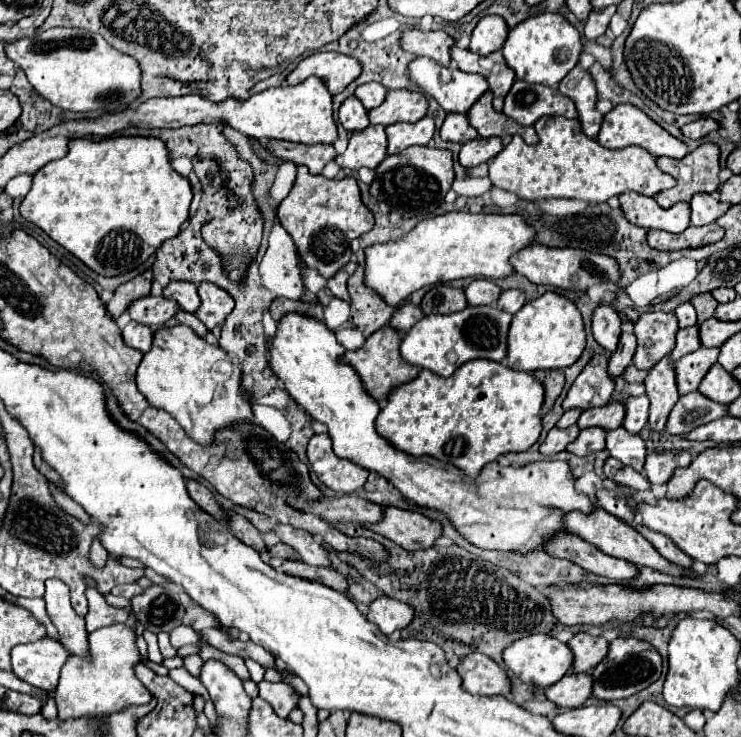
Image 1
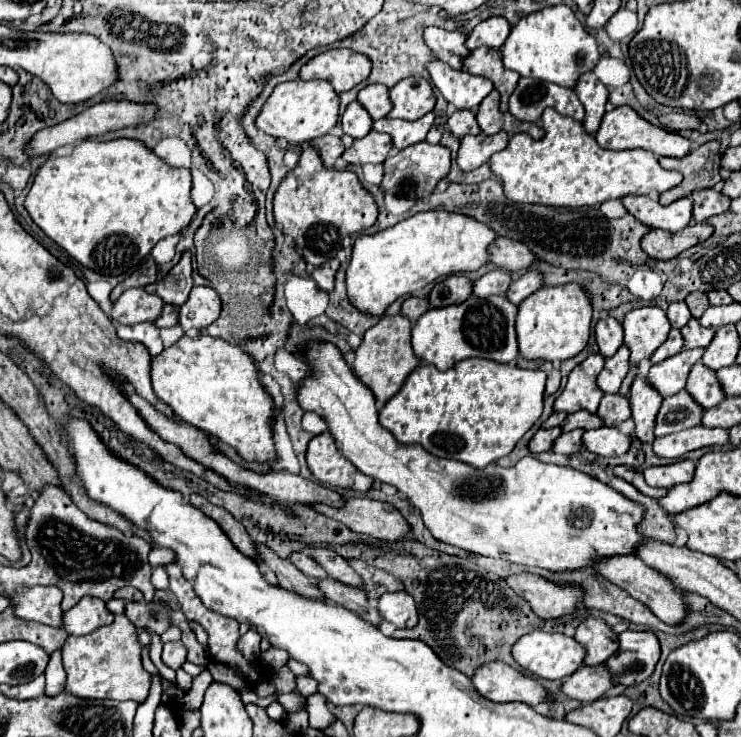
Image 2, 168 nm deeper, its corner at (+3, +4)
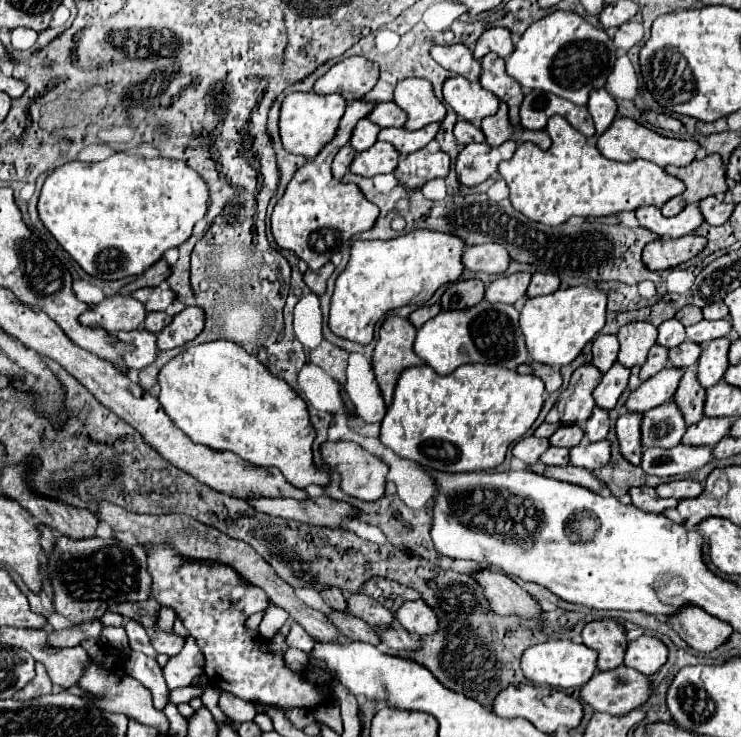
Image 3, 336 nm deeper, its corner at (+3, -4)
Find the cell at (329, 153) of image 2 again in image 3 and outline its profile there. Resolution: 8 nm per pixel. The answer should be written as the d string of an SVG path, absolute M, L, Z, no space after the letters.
M348 144L338 150L338 154L334 156L334 162L332 162L332 174L336 180L340 180L348 172L348 166L354 160L354 156L356 156L356 150Z

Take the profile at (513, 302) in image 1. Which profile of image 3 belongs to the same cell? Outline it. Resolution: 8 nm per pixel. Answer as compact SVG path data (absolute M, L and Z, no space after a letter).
M534 274L524 298L534 298L534 296L550 294L550 292L558 290L558 286L560 286L560 278L558 276L554 276L554 274Z

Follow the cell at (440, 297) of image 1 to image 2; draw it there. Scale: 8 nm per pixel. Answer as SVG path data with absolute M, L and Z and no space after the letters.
M448 276L442 282L438 282L428 300L430 306L442 308L442 306L452 306L452 304L462 304L466 298L472 294L472 282L464 276Z

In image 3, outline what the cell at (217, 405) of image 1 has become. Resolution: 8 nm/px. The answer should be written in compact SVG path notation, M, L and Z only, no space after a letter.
M228 340L190 346L160 370L158 382L162 388L158 402L192 442L214 450L232 450L254 466L276 466L296 488L306 488L308 484L328 484L328 474L312 466L312 442L316 434L308 418L306 402L284 380L272 376L266 366L250 356L242 346Z

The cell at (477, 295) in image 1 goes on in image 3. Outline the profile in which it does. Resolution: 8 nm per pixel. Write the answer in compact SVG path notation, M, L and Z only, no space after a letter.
M526 272L496 278L492 284L486 286L484 300L502 302L502 304L514 304L516 300L524 298L528 282L530 282L530 274L526 274Z

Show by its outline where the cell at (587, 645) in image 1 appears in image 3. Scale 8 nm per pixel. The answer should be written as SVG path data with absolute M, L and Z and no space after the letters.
M610 618L588 622L582 630L582 642L598 652L598 670L614 670L620 666L628 646L624 626Z

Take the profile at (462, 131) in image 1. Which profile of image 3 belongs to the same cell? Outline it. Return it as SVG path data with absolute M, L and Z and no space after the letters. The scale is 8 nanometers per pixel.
M458 120L456 126L454 126L454 136L456 136L456 142L460 146L466 146L470 142L484 142L484 134L478 126L474 126L472 122L466 122L466 120Z

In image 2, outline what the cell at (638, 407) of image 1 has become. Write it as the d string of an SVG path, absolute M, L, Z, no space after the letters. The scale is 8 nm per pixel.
M604 394L596 414L604 420L604 426L618 426L626 418L630 418L630 402L620 394Z

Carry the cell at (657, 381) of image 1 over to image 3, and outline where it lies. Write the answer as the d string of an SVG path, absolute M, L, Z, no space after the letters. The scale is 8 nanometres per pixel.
M628 412L618 418L616 434L620 440L620 452L632 464L640 464L642 460L642 414Z

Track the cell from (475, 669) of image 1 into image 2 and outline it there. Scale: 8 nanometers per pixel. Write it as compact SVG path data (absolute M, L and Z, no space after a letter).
M490 662L480 666L472 682L484 698L498 704L524 702L528 706L538 706L542 702L554 702L554 696L548 694L534 676L524 676L504 662Z

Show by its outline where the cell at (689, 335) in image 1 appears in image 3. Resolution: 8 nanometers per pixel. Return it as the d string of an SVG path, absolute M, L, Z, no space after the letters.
M656 344L650 354L648 354L648 360L644 362L642 370L640 370L640 380L648 380L650 376L654 376L656 372L660 372L664 366L668 366L668 350L666 346L660 346Z

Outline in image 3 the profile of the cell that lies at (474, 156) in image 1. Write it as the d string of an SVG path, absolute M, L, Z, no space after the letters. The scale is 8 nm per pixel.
M506 140L498 148L492 148L486 142L466 144L456 158L456 174L460 184L478 186L486 178L490 178L502 160L512 158L516 146L518 144L514 140Z

